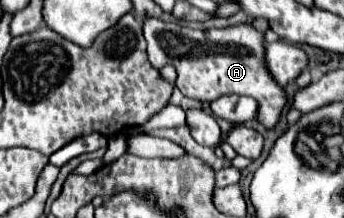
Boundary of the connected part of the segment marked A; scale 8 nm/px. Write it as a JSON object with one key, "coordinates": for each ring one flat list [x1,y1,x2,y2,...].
{"coordinates":[[145,19,143,23,143,33,147,39,147,55,149,61,159,69,163,65,173,65,177,69,177,87,185,97,197,99,197,101,213,101,219,95,249,95,257,101,257,121,265,129,273,129,283,113,283,107,287,105,287,93,277,81,273,81,267,65,265,65,265,33,257,31,251,23,241,23,225,29,209,29,209,31,199,31,199,29,189,29,181,27,175,23,165,23,159,19]]}

